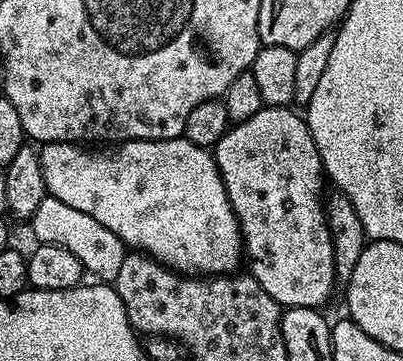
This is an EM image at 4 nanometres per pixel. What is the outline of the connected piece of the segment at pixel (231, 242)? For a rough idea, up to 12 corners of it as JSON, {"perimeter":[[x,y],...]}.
{"perimeter":[[181,135],[41,144],[48,196],[181,275],[232,275],[240,224]]}

